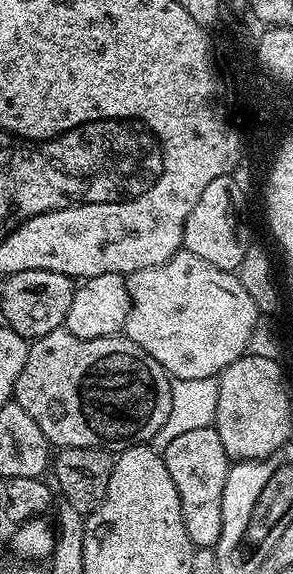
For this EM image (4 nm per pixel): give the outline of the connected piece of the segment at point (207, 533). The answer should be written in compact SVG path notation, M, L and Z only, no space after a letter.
M214 426L192 429L190 433L181 433L181 437L169 441L161 454L165 469L169 469L169 477L173 477L173 485L177 485L177 497L181 497L181 517L185 521L185 533L189 533L189 541L197 549L215 548L221 537L221 501L225 493L225 477L229 466L225 445L221 445L221 437L215 432Z

